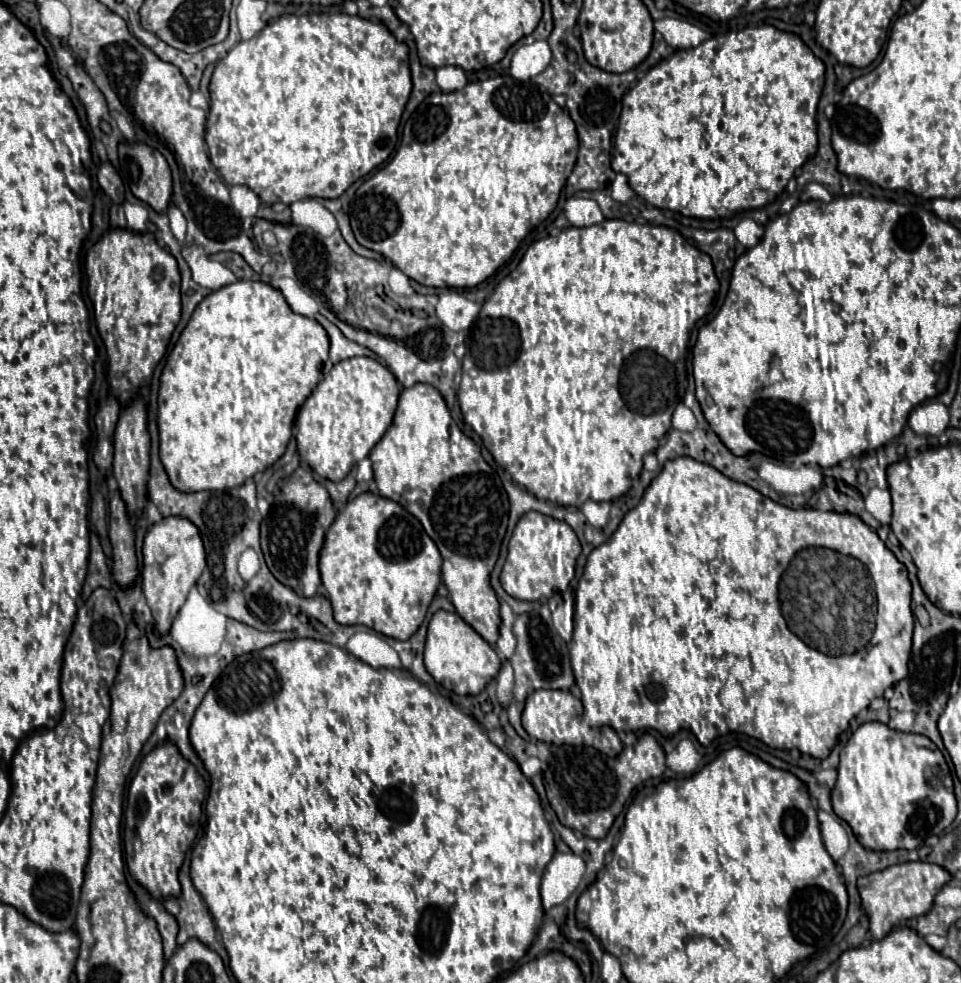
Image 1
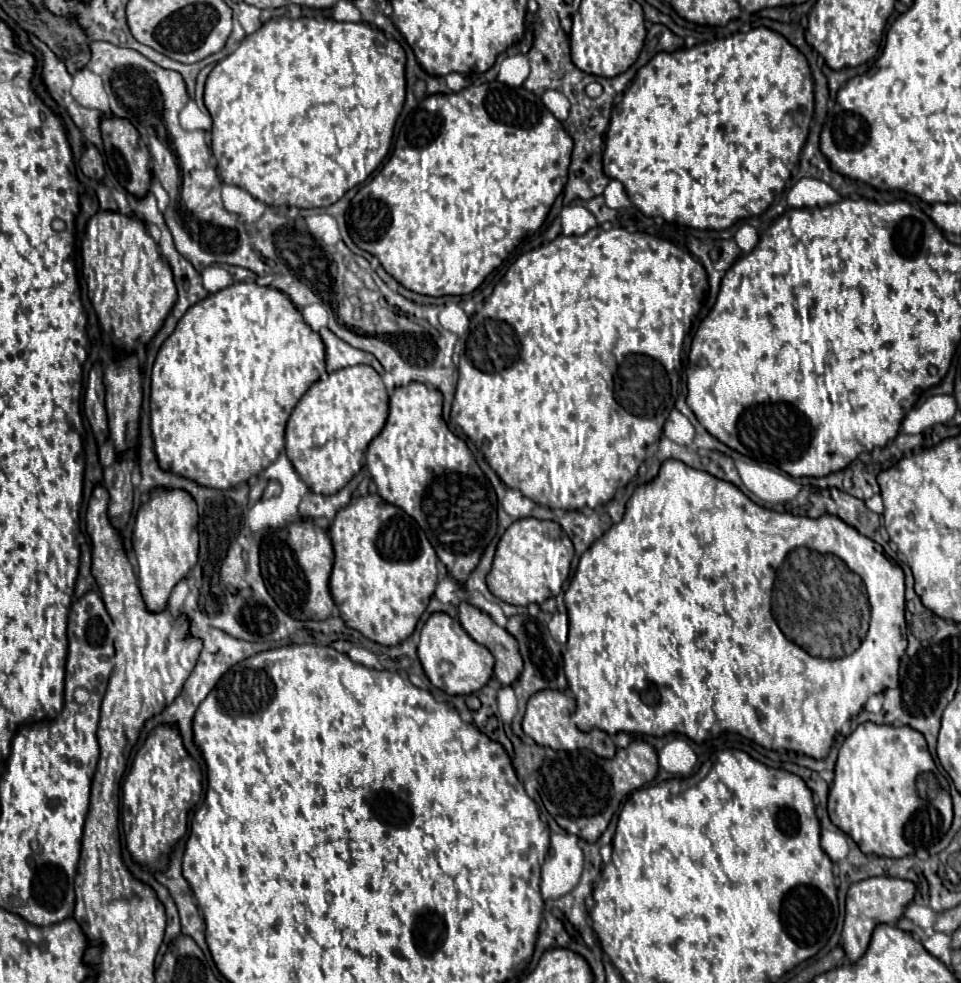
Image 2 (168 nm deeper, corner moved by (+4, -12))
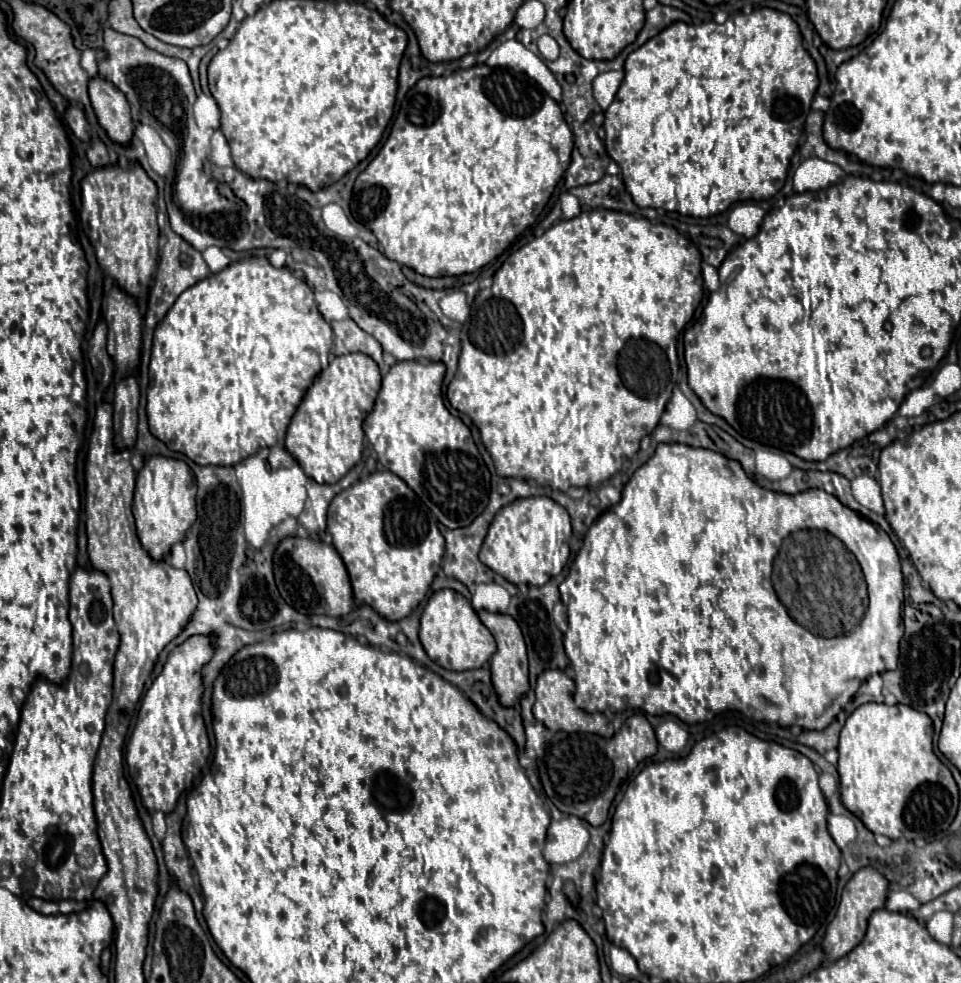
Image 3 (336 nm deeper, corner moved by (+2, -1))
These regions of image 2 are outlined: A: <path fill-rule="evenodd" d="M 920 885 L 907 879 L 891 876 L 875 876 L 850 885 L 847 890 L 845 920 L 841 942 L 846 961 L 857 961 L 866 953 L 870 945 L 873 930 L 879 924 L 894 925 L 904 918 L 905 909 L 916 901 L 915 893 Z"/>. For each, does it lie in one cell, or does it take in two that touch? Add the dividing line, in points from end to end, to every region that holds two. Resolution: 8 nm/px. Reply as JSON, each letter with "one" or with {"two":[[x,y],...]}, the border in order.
{"A":"one"}

